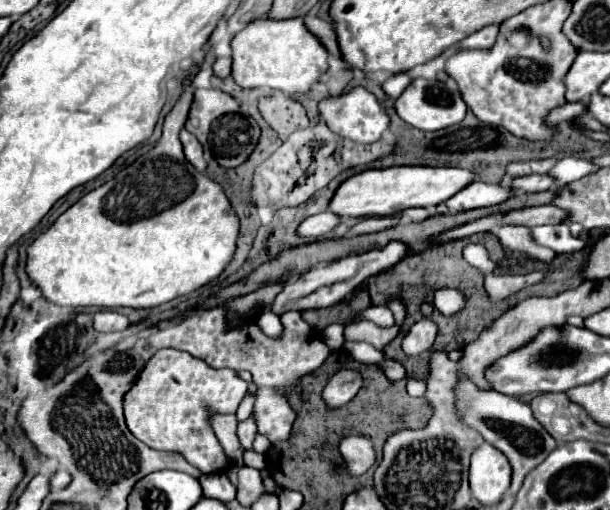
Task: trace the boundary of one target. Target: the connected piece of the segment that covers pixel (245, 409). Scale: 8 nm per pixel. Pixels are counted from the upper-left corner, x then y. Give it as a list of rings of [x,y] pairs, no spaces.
[[[247,394],[247,396],[243,398],[243,402],[239,404],[239,408],[237,408],[238,422],[243,422],[245,418],[249,418],[249,416],[251,416],[251,410],[253,410],[253,404],[255,404],[255,398]]]

